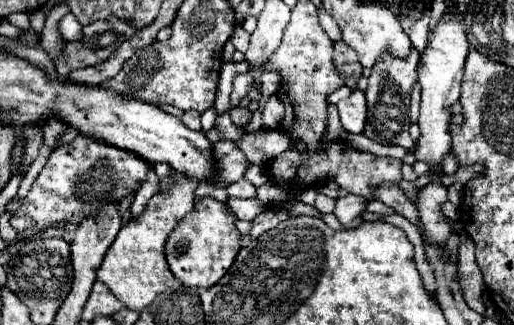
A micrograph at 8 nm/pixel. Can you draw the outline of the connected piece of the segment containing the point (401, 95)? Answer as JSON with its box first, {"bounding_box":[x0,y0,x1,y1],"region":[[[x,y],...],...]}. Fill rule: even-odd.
{"bounding_box":[365,47,419,149],"region":[[[413,47],[407,57],[395,57],[391,51],[383,51],[377,63],[373,65],[367,95],[367,125],[365,135],[381,145],[401,145],[405,149],[413,149],[413,139],[409,137],[409,105],[411,105],[411,89],[417,81],[417,61],[419,53]]]}

